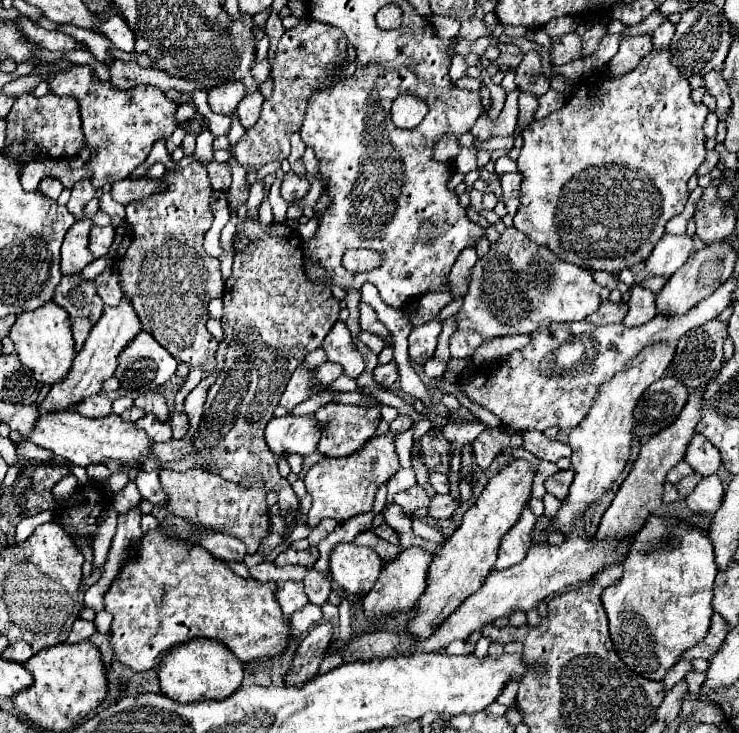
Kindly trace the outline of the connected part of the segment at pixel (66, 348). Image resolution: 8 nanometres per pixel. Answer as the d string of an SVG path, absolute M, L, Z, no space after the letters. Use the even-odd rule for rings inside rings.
M54 301L44 303L36 311L24 311L16 317L16 323L12 325L12 331L8 337L14 341L16 355L20 357L20 363L24 367L30 367L36 381L40 383L56 383L60 381L72 367L74 357L74 339L70 333L70 319L62 307L58 307Z

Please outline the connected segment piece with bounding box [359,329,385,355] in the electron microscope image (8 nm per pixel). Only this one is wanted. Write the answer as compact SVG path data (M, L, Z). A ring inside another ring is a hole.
M361 329L360 340L365 343L370 350L376 355L380 354L380 352L385 347L385 342L378 336L368 333Z

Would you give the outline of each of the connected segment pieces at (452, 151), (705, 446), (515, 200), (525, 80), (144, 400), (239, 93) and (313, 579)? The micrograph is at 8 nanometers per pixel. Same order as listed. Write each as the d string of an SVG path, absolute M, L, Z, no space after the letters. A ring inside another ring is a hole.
M446 135L442 139L438 139L434 143L434 149L432 149L432 155L436 161L444 161L444 163L454 163L454 159L458 157L458 153L462 151L462 145L460 141L448 141Z
M694 435L692 437L692 441L690 441L688 449L686 449L684 461L696 473L702 473L702 475L714 475L714 473L718 473L718 469L722 465L720 453L702 435Z
M506 173L502 175L500 183L502 183L502 199L506 203L506 209L514 217L520 207L520 173Z
M528 51L516 69L516 85L520 91L528 91L541 97L550 88L550 81L542 71L542 57L538 51Z
M140 395L134 405L138 405L140 409L144 409L146 413L156 415L158 419L168 419L168 407L162 395Z
M230 81L224 85L216 85L208 91L208 105L214 113L232 115L238 107L238 103L244 99L246 87L240 81Z
M308 573L306 579L304 579L304 589L306 589L306 595L310 599L310 603L314 605L322 605L328 601L328 595L330 595L330 581L322 575L322 573Z

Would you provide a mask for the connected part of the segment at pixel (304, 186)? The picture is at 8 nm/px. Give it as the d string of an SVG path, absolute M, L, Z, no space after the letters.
M288 171L284 175L284 181L282 181L282 197L290 203L294 199L300 199L308 193L310 189L310 183L306 179L306 175L296 175L294 171Z

